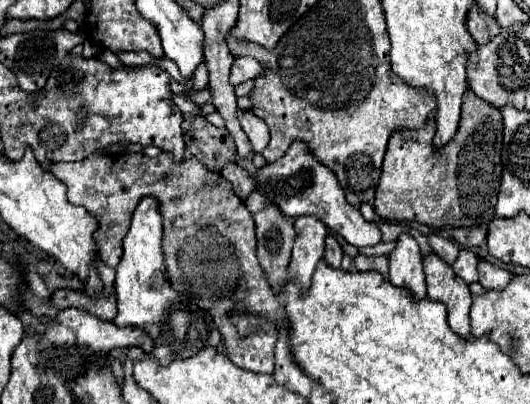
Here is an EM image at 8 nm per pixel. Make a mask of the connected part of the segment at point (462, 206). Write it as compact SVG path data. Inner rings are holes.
M466 92L466 104L462 106L462 124L454 140L450 140L446 148L440 148L436 152L432 138L434 138L434 120L428 120L420 132L410 132L410 130L394 132L384 156L380 184L376 188L376 202L374 202L376 214L382 220L396 220L396 222L416 220L420 224L434 226L434 228L486 226L494 218L494 206L496 206L500 174L502 174L502 168L500 168L502 114L500 110L494 110L484 100L478 100L474 92Z

